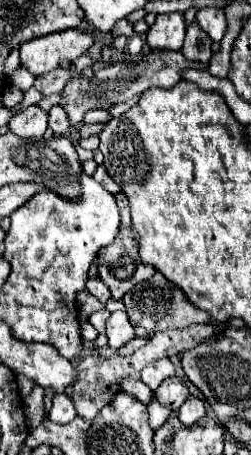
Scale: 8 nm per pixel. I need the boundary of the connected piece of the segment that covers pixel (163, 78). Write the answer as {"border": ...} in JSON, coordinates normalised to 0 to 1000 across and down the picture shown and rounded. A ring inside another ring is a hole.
{"border":[[[578,110],[554,127],[554,136],[522,136],[522,132],[490,132],[490,136],[442,136],[434,145],[386,154],[371,163],[371,171],[339,171],[331,163],[291,163],[283,176],[259,185],[259,193],[243,198],[243,224],[235,233],[267,246],[275,268],[291,281],[307,281],[331,268],[339,246],[402,237],[402,242],[434,242],[458,229],[506,224],[514,215],[594,198],[594,193],[689,193],[697,185],[721,180],[721,158],[769,149],[769,154],[825,154],[817,141],[801,136],[769,136],[745,132],[729,123],[721,110],[681,114],[681,110]]]}

